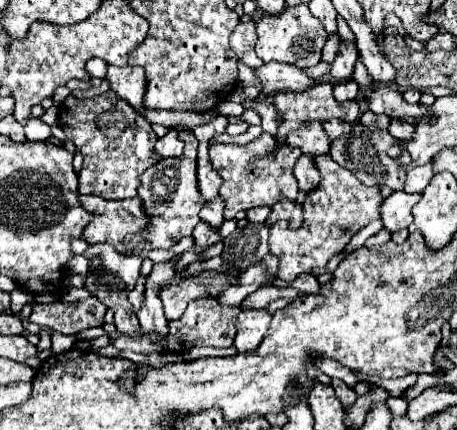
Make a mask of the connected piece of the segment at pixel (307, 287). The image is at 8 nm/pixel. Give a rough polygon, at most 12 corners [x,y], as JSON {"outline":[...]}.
{"outline":[[313,275],[295,279],[295,289],[303,293],[319,293],[319,281]]}

